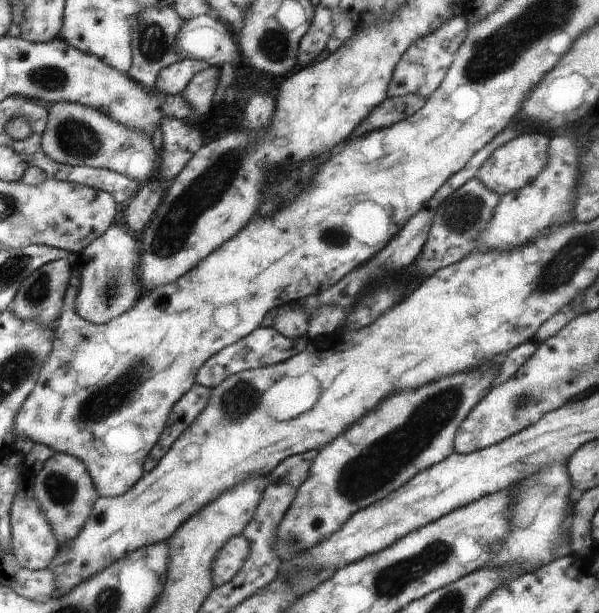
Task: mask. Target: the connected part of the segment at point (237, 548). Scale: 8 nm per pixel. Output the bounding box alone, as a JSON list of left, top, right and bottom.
[211,536,250,587]

